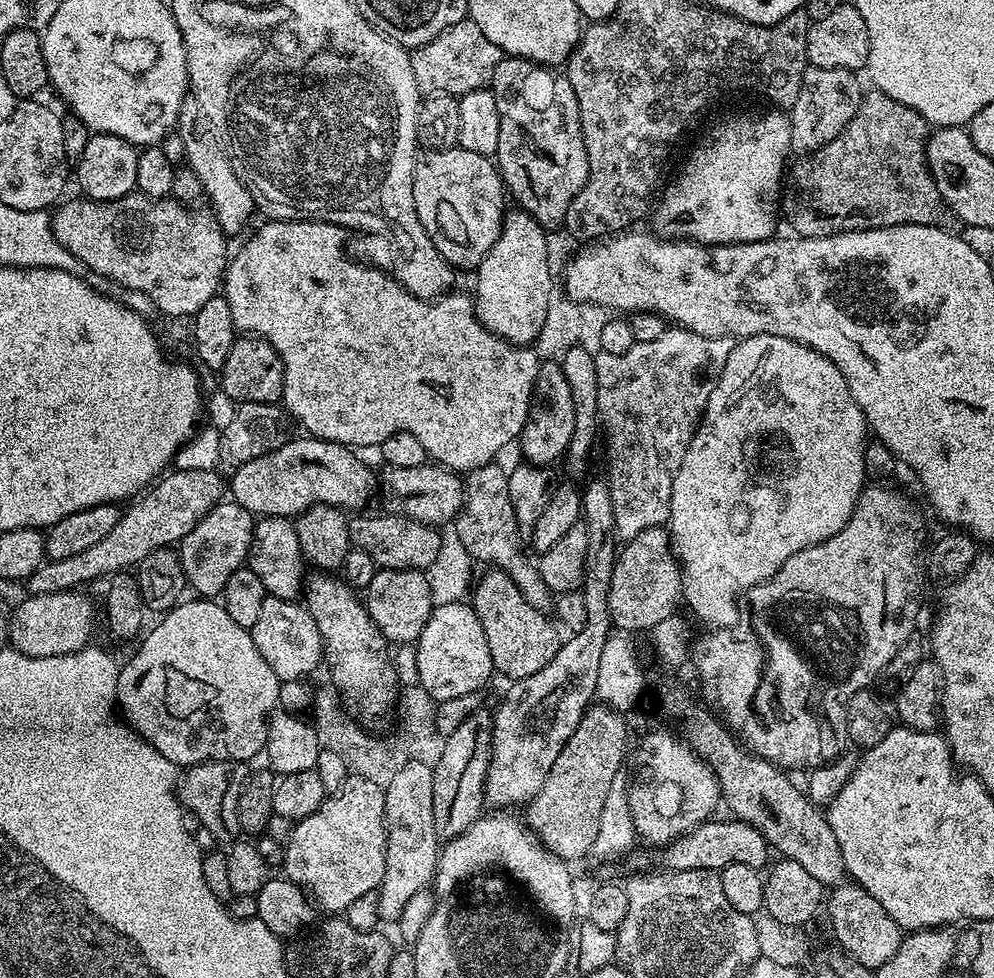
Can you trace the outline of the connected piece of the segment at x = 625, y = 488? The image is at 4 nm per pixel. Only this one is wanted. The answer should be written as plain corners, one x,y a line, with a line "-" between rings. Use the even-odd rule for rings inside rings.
668,326
661,336
650,342
637,342
626,354
606,354
599,351
595,354
596,369
598,370
598,410
602,421
602,436
608,439
608,473
612,489
612,501
614,502
614,518
616,519
615,533
621,541
632,540
638,534
642,534
651,528
659,528
667,525
670,514
670,502
674,490
674,478
682,466
682,458
686,458
686,450
696,433
696,425
704,419
704,411
710,402
710,394
714,394
714,386
718,386
718,378
722,378
722,370
726,366
726,358
735,350
737,341
733,337
726,336
703,336
690,328

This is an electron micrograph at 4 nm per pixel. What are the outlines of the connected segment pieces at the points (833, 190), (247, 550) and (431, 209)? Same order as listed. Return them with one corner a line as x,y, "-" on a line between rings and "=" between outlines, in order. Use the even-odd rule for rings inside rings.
865,91
850,122
826,146
811,153
796,172
796,193
792,196
792,224
801,237
837,236
843,232
865,232
913,224
934,226
953,234
961,231
958,214
942,198
928,169
926,146
930,126
910,106
890,98
884,92
=
221,502
207,512
180,540
178,555
184,571
184,578
189,589
193,588
200,598
216,598
223,593
226,578
234,574
234,570
245,567
252,550
253,513
238,506
235,502
=
459,146
450,148
433,148
417,155
414,166
414,206
430,242
438,250
438,254
453,269
475,268
490,254
490,246
498,242
500,231
504,225
506,207
506,189
499,171
491,159
482,153
475,153

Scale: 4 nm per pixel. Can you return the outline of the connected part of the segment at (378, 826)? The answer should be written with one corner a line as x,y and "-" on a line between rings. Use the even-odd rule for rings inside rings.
349,775
346,782
334,793
331,793
310,818
295,821
292,836
283,845
284,861
282,872
285,872
291,883
299,885
309,897
328,914
344,914
355,900
364,895
375,893
382,882
386,870
386,838
388,831
384,825
384,788
361,776

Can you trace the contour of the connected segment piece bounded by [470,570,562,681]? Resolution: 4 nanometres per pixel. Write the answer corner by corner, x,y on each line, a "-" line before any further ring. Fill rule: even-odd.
485,572
488,573
481,580
479,577
471,589
470,603
478,614
478,622
482,622
482,631
486,633
486,646
490,646
492,667
499,675
501,672
508,676
509,681
530,678
530,674
538,674
538,670
542,670
542,666
554,658
562,643
562,636
559,636
561,633
545,613
534,610
534,606
522,598
505,572

